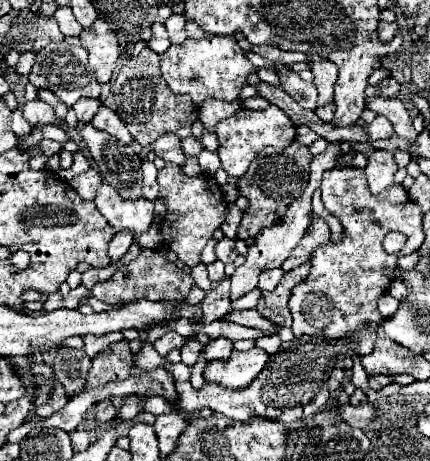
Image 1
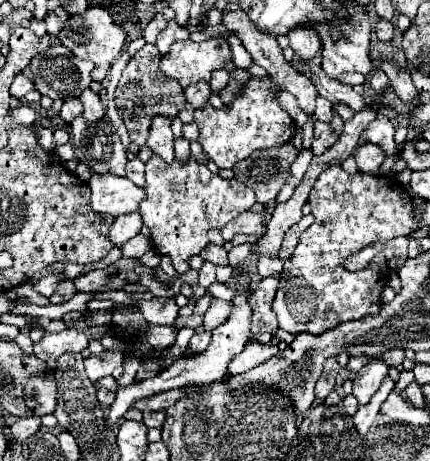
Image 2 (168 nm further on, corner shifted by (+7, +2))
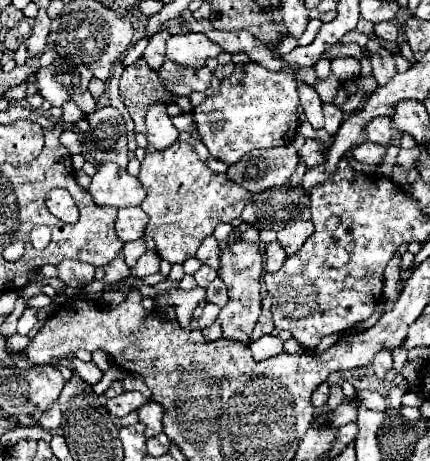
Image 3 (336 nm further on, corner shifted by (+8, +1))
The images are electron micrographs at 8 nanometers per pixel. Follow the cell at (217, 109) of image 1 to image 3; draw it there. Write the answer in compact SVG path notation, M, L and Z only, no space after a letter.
M166 61L160 71L160 83L174 95L188 95L194 91L206 91L210 87L212 71L208 67L202 69L184 69L180 63Z

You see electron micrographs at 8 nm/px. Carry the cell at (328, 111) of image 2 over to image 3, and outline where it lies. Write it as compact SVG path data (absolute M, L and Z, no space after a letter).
M324 105L324 117L326 117L326 125L324 129L330 135L336 135L336 131L340 129L342 121L344 121L344 113L336 107L336 105Z

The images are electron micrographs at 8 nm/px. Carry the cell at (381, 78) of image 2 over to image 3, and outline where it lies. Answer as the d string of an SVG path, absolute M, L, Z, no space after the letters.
M370 41L366 45L368 53L370 53L370 61L372 61L372 75L376 77L378 85L386 85L394 75L396 75L396 63L394 63L394 55L384 49L380 43Z

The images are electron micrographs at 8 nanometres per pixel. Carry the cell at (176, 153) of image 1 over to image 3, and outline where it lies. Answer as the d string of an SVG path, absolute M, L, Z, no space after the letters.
M154 103L146 109L146 135L148 143L156 149L170 147L172 141L178 139L178 129L172 125L166 113L166 105Z

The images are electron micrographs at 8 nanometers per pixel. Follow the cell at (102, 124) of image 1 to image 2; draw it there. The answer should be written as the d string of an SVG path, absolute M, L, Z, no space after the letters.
M89 88L83 90L81 94L81 102L85 106L85 112L83 112L83 118L87 122L95 122L95 120L101 120L105 114L107 114L107 108L101 104L99 96L95 92L91 92Z

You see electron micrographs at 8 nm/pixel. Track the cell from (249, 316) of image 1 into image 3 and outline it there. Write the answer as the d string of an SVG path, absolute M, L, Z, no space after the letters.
M206 303L206 305L204 305L204 311L202 311L200 319L198 319L200 329L210 327L210 325L218 319L218 311L220 311L220 307L218 307L218 305L214 305L214 303Z

